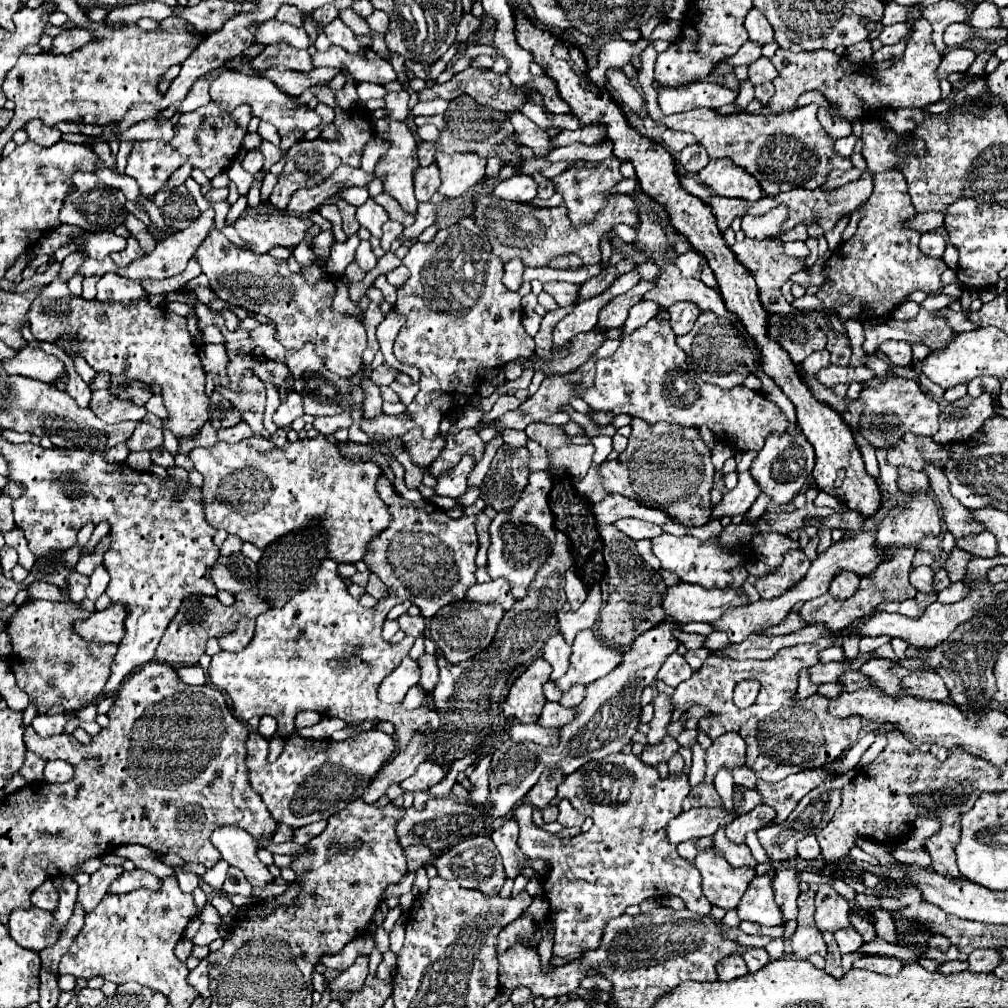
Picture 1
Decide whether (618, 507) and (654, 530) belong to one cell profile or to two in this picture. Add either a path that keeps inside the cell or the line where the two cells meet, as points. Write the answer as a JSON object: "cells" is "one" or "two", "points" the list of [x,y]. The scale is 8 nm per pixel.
{"cells":"two","points":[[615,524],[618,520],[621,520],[622,518],[639,518],[640,520],[651,522],[652,524],[660,525]]}

